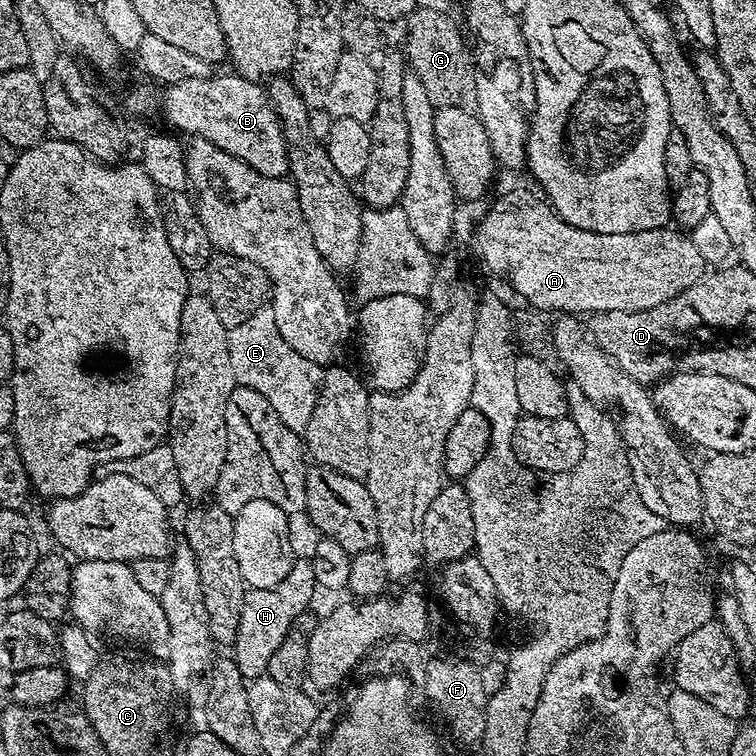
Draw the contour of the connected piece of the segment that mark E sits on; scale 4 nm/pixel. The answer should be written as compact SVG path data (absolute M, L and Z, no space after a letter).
M265 306L228 334L231 365L237 385L252 388L268 400L273 412L280 416L286 427L303 433L313 414L318 389L322 383L321 365L310 362L298 354L278 334L271 307Z

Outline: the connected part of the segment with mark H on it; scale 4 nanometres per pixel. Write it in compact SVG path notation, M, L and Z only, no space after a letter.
M296 558L293 559L290 574L278 582L278 586L245 591L234 645L234 659L245 681L254 681L267 673L270 658L274 658L276 651L283 646L285 638L296 625L296 619L309 611L316 590L318 583L312 560Z

